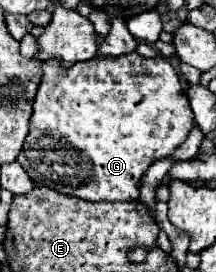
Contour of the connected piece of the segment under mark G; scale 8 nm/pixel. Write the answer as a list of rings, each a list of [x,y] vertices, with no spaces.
[[[136,52],[106,60],[88,60],[64,68],[60,60],[48,60],[42,68],[42,84],[34,98],[34,114],[18,164],[26,170],[36,186],[52,188],[60,194],[92,202],[138,200],[138,180],[146,168],[170,156],[194,126],[190,102],[182,92],[180,78],[172,64],[162,56],[142,58]]]

